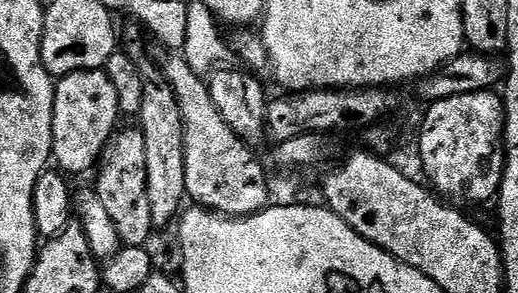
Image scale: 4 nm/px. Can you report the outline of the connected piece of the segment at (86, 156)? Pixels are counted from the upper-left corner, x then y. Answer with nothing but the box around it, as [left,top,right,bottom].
[52,69,122,175]

